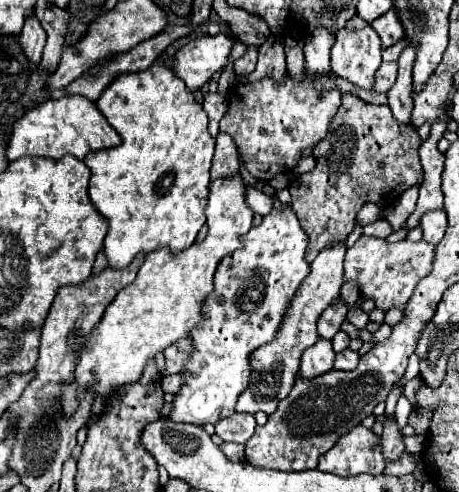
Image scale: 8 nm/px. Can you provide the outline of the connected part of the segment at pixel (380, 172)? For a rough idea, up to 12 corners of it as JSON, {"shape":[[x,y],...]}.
{"shape":[[354,93],[290,187],[308,263],[424,174],[412,125]]}

